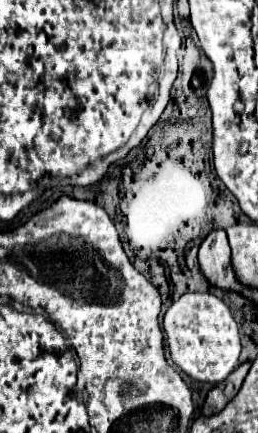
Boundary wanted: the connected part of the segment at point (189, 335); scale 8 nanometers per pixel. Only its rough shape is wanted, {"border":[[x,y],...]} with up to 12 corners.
{"border":[[213,293],[163,317],[173,363],[217,385],[239,365],[239,325]]}

